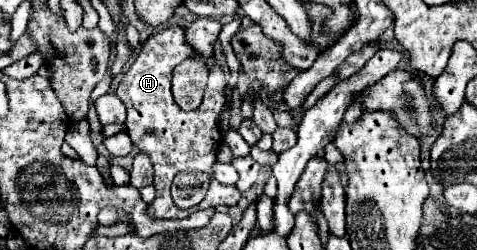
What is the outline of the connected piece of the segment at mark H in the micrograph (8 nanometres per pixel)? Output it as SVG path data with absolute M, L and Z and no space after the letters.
M174 25L164 31L152 33L150 39L144 43L136 61L122 75L122 81L116 89L118 99L126 105L126 111L128 111L128 119L124 123L126 133L130 135L132 143L140 151L148 151L154 171L156 171L156 177L154 177L156 199L148 205L148 215L154 219L182 219L182 217L188 217L188 215L192 215L200 209L208 209L208 207L220 207L220 205L232 207L242 197L240 191L236 191L236 187L226 187L226 185L220 185L214 181L210 185L204 201L198 203L196 207L182 211L172 201L170 185L172 185L172 179L176 173L180 173L184 169L198 169L198 171L212 169L218 147L222 143L222 133L220 133L216 119L218 119L222 107L226 105L226 99L224 99L226 77L214 57L204 59L204 63L210 69L210 79L208 79L208 87L206 87L202 105L198 109L186 113L174 103L172 91L170 91L170 77L172 77L172 69L184 59L200 59L200 55L196 55L196 51L192 51L192 47L188 47L188 43L184 43L182 27Z

